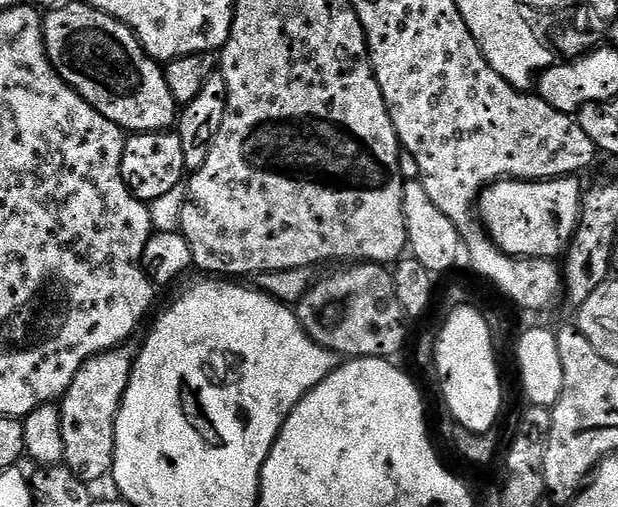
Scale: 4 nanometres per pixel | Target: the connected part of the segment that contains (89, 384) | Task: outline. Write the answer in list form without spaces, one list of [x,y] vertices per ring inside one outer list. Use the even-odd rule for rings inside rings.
[[[129,346],[112,348],[93,356],[75,374],[69,389],[59,401],[63,422],[65,467],[70,468],[80,480],[94,482],[113,471],[115,454],[115,426],[129,379],[133,373],[134,349]]]

